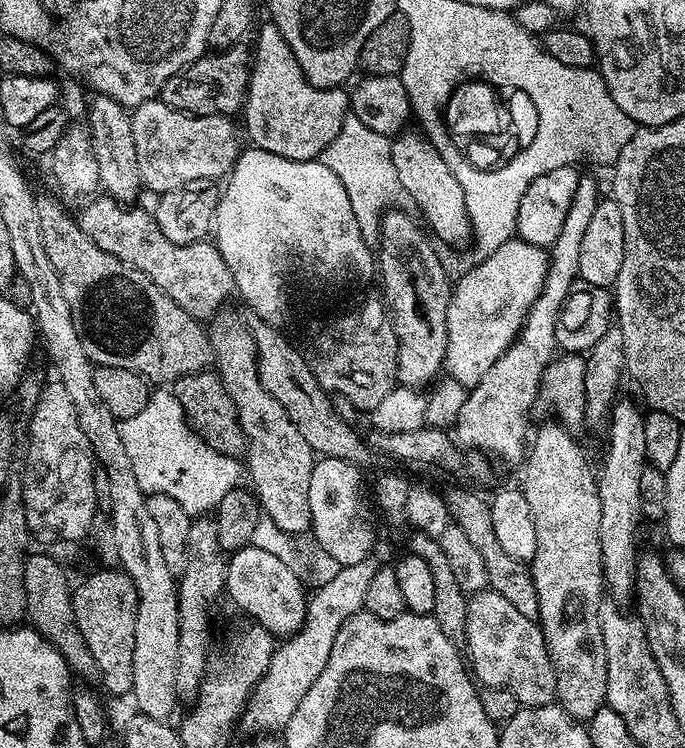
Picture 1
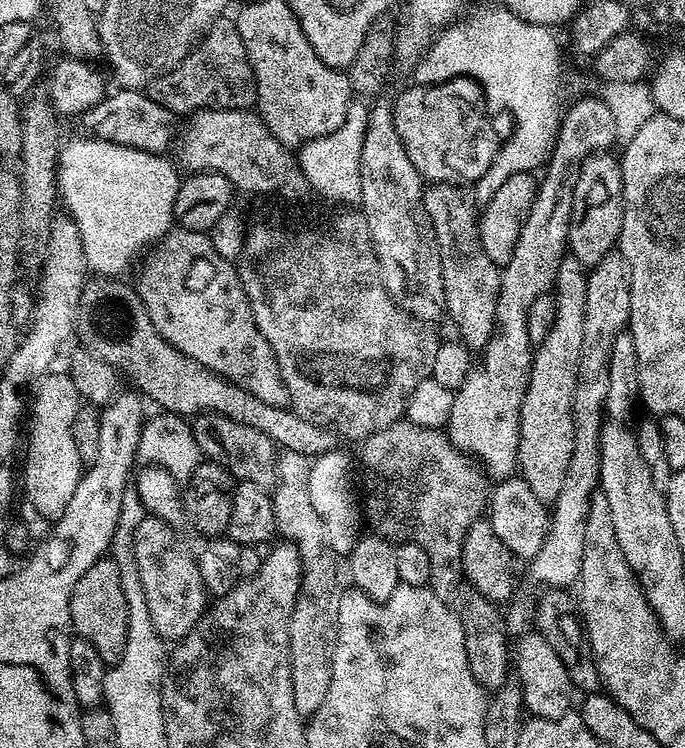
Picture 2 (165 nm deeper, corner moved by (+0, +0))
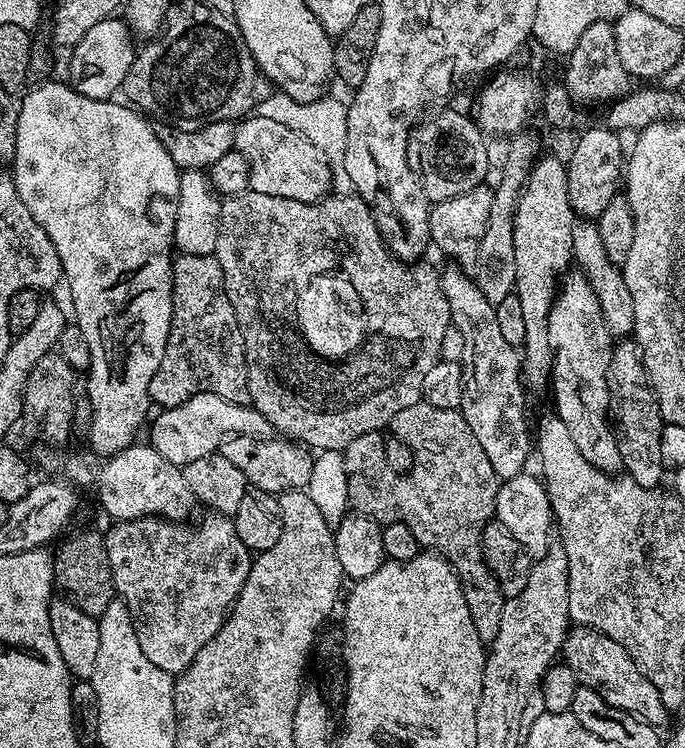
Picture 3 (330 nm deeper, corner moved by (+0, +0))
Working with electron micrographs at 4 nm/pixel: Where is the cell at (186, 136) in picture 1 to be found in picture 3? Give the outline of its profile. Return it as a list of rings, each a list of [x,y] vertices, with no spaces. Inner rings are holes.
[[[249,115],[236,124],[234,148],[241,152],[250,166],[248,187],[251,191],[311,204],[324,199],[333,191],[332,167],[328,165],[326,154],[322,154],[322,150],[318,150],[310,138],[298,130],[290,130],[290,126],[282,126],[282,122]]]

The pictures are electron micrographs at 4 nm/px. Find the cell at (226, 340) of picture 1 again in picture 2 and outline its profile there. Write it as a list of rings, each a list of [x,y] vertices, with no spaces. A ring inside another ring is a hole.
[[[281,451],[276,458],[276,486],[270,492],[277,533],[298,550],[304,571],[294,602],[294,614],[290,614],[288,655],[294,686],[294,707],[301,718],[311,718],[318,706],[322,706],[326,690],[330,690],[334,650],[338,642],[338,602],[342,591],[336,551],[330,542],[326,542],[326,526],[322,526],[322,518],[318,518],[318,510],[314,510],[310,502],[311,469],[312,460],[309,457],[297,452]]]

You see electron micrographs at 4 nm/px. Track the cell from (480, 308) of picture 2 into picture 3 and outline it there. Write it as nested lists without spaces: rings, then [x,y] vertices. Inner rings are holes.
[[[451,267],[440,272],[440,285],[450,306],[451,327],[462,330],[468,343],[467,379],[458,410],[466,418],[466,426],[474,430],[474,438],[478,438],[478,446],[482,446],[486,458],[490,458],[490,466],[494,466],[497,477],[516,476],[525,471],[528,452],[530,456],[530,424],[528,428],[524,418],[526,389],[520,375],[522,356],[502,338],[496,309],[483,296],[475,279],[469,273],[467,276],[463,267]]]

